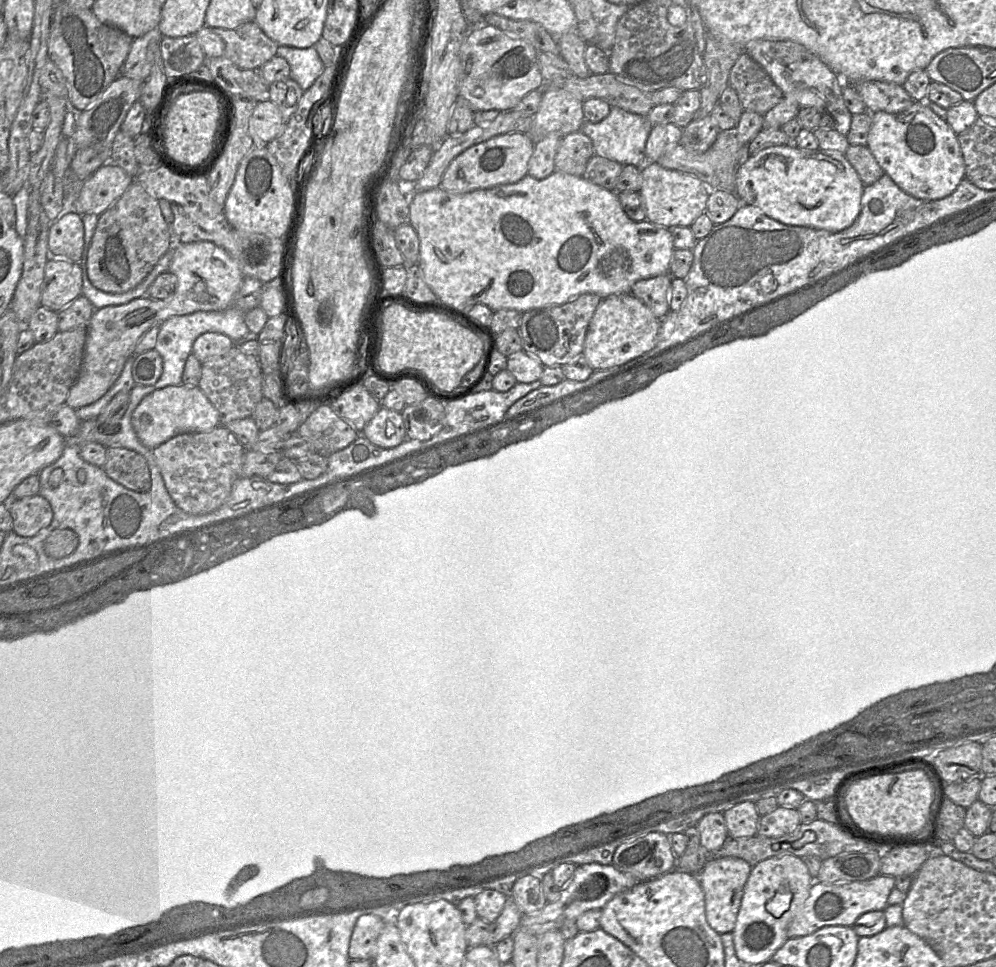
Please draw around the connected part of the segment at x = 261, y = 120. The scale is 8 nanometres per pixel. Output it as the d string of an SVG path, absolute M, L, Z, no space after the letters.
M272 101L258 102L249 121L250 135L255 145L268 143L282 133L285 124L280 110Z

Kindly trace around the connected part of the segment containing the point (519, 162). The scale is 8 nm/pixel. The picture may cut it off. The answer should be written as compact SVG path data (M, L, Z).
M522 132L497 135L475 144L451 161L443 174L440 187L448 192L467 193L516 183L528 174L534 144L530 135Z

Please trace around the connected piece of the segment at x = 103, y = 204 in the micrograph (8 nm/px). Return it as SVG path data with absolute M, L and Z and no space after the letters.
M113 162L103 164L84 181L75 211L80 215L88 213L99 216L121 197L133 181Z

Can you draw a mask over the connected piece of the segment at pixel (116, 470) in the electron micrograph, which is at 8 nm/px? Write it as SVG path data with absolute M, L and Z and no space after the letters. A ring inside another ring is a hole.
M109 447L103 466L115 482L136 492L146 492L151 487L150 471L144 456L123 447Z

